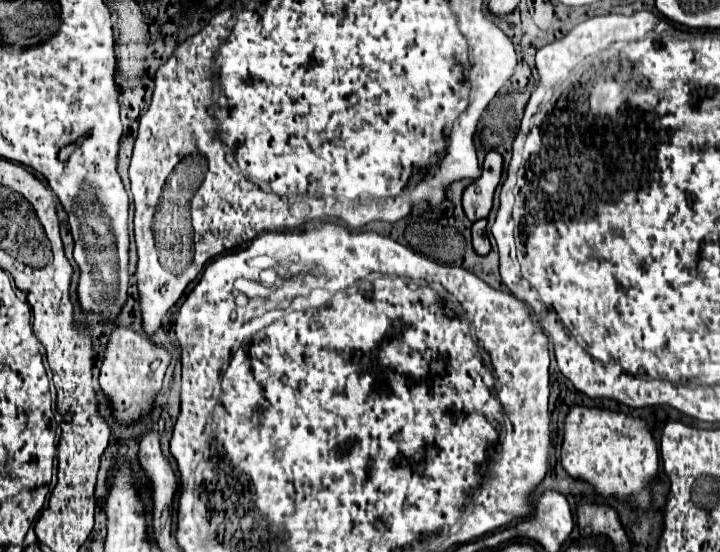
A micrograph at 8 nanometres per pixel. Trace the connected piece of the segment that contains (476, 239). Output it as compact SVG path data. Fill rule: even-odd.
M477 220L475 224L473 224L473 248L475 248L475 252L479 254L479 256L485 256L485 254L489 254L489 250L491 250L491 246L489 246L489 238L487 238L487 234L485 234L485 226L487 226L487 220Z

